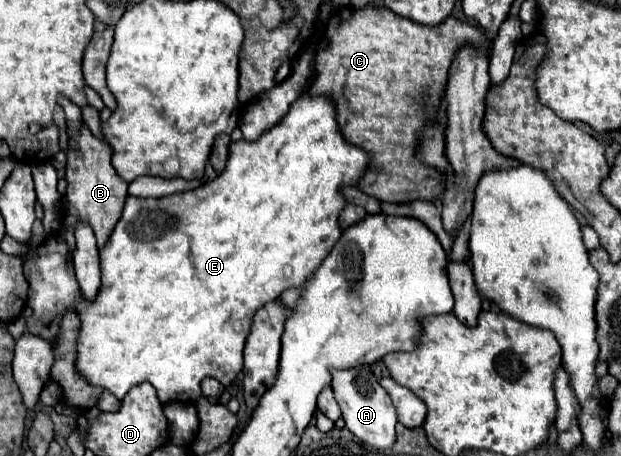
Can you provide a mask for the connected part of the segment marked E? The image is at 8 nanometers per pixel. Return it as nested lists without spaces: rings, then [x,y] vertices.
[[[303,94],[299,96],[287,110],[287,114],[281,118],[279,124],[269,128],[265,134],[259,136],[255,142],[239,140],[231,144],[229,150],[229,160],[227,168],[213,180],[207,182],[195,190],[189,192],[179,192],[163,198],[135,198],[127,196],[125,210],[121,220],[117,222],[113,230],[113,242],[109,240],[105,244],[105,250],[101,252],[101,294],[97,296],[97,302],[88,302],[81,298],[77,280],[73,270],[69,270],[69,256],[67,256],[67,246],[61,236],[49,236],[41,246],[39,246],[39,258],[27,258],[23,264],[25,278],[29,282],[29,296],[27,304],[33,308],[33,316],[27,320],[27,328],[33,328],[35,334],[41,334],[41,338],[49,338],[49,342],[57,340],[57,322],[61,322],[61,314],[65,310],[77,310],[81,320],[81,340],[77,342],[77,370],[89,378],[89,382],[95,382],[95,386],[101,386],[109,392],[113,392],[117,398],[123,398],[133,386],[141,382],[151,382],[157,390],[157,396],[161,404],[167,402],[197,402],[201,398],[201,380],[205,376],[211,376],[219,380],[223,386],[229,386],[237,374],[243,370],[243,346],[245,338],[251,330],[253,316],[255,312],[265,306],[271,300],[277,300],[279,294],[287,288],[301,288],[305,284],[305,278],[321,264],[321,260],[331,252],[335,242],[341,238],[341,226],[339,226],[339,214],[347,206],[347,200],[343,196],[345,186],[357,186],[361,176],[365,174],[367,166],[371,162],[371,156],[367,150],[359,150],[357,146],[349,144],[345,136],[339,130],[337,124],[337,108],[329,100],[329,96],[309,96]]]

